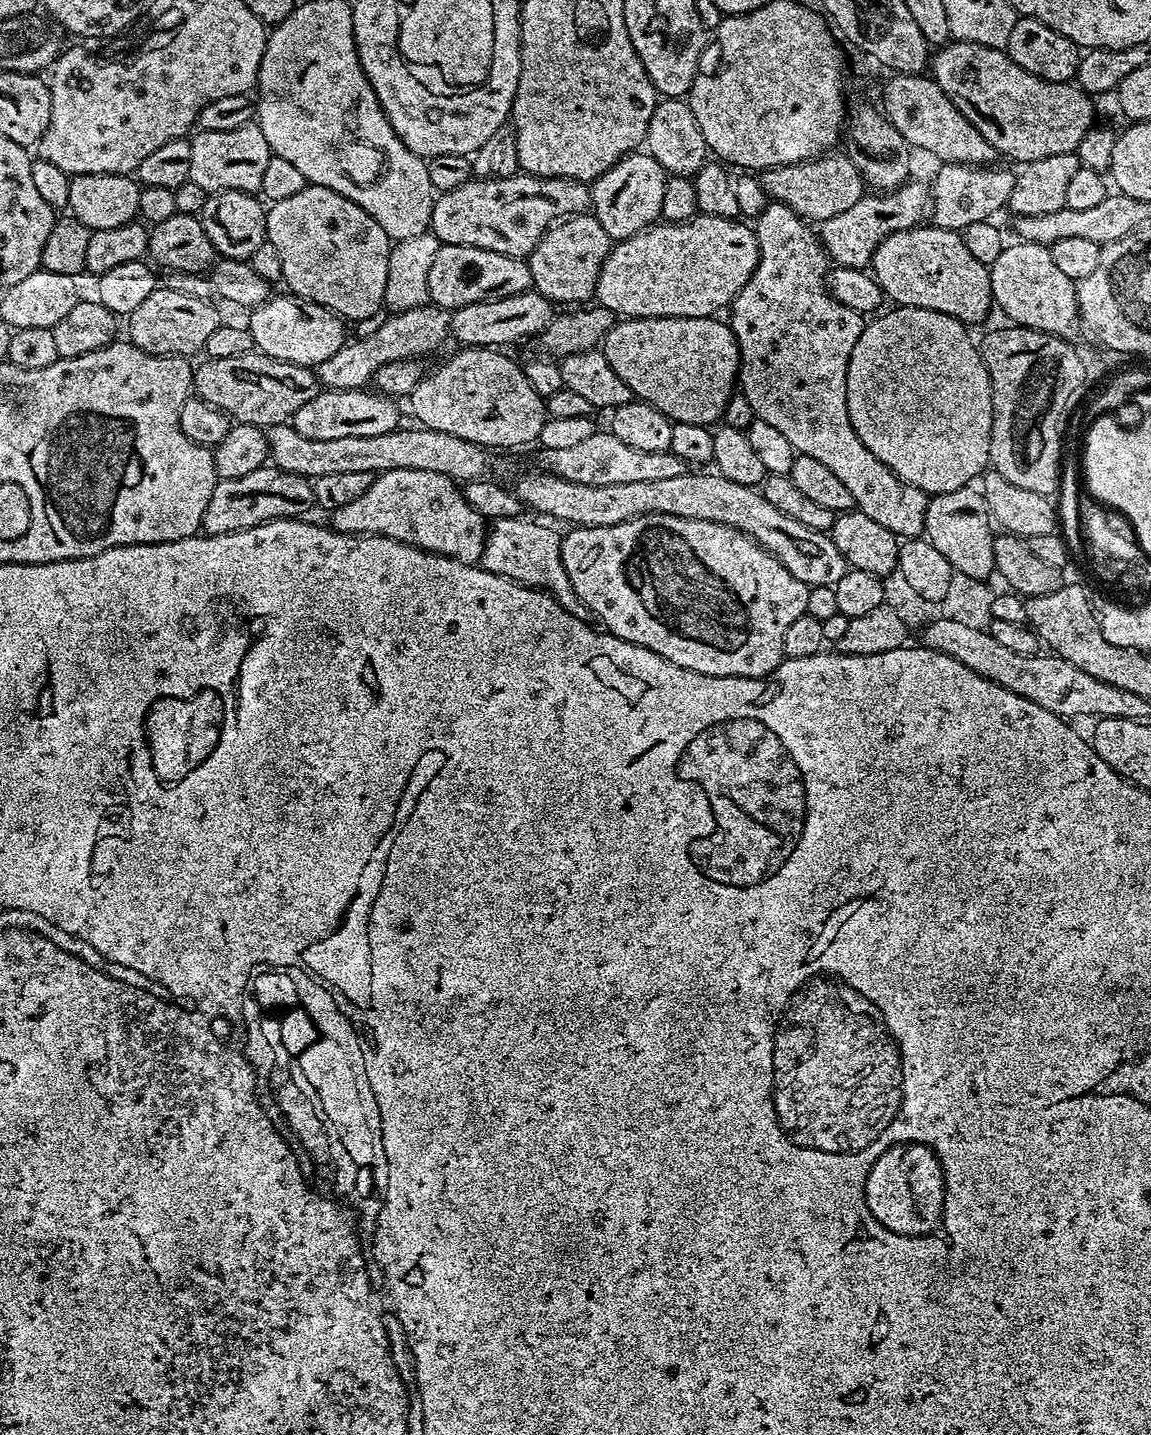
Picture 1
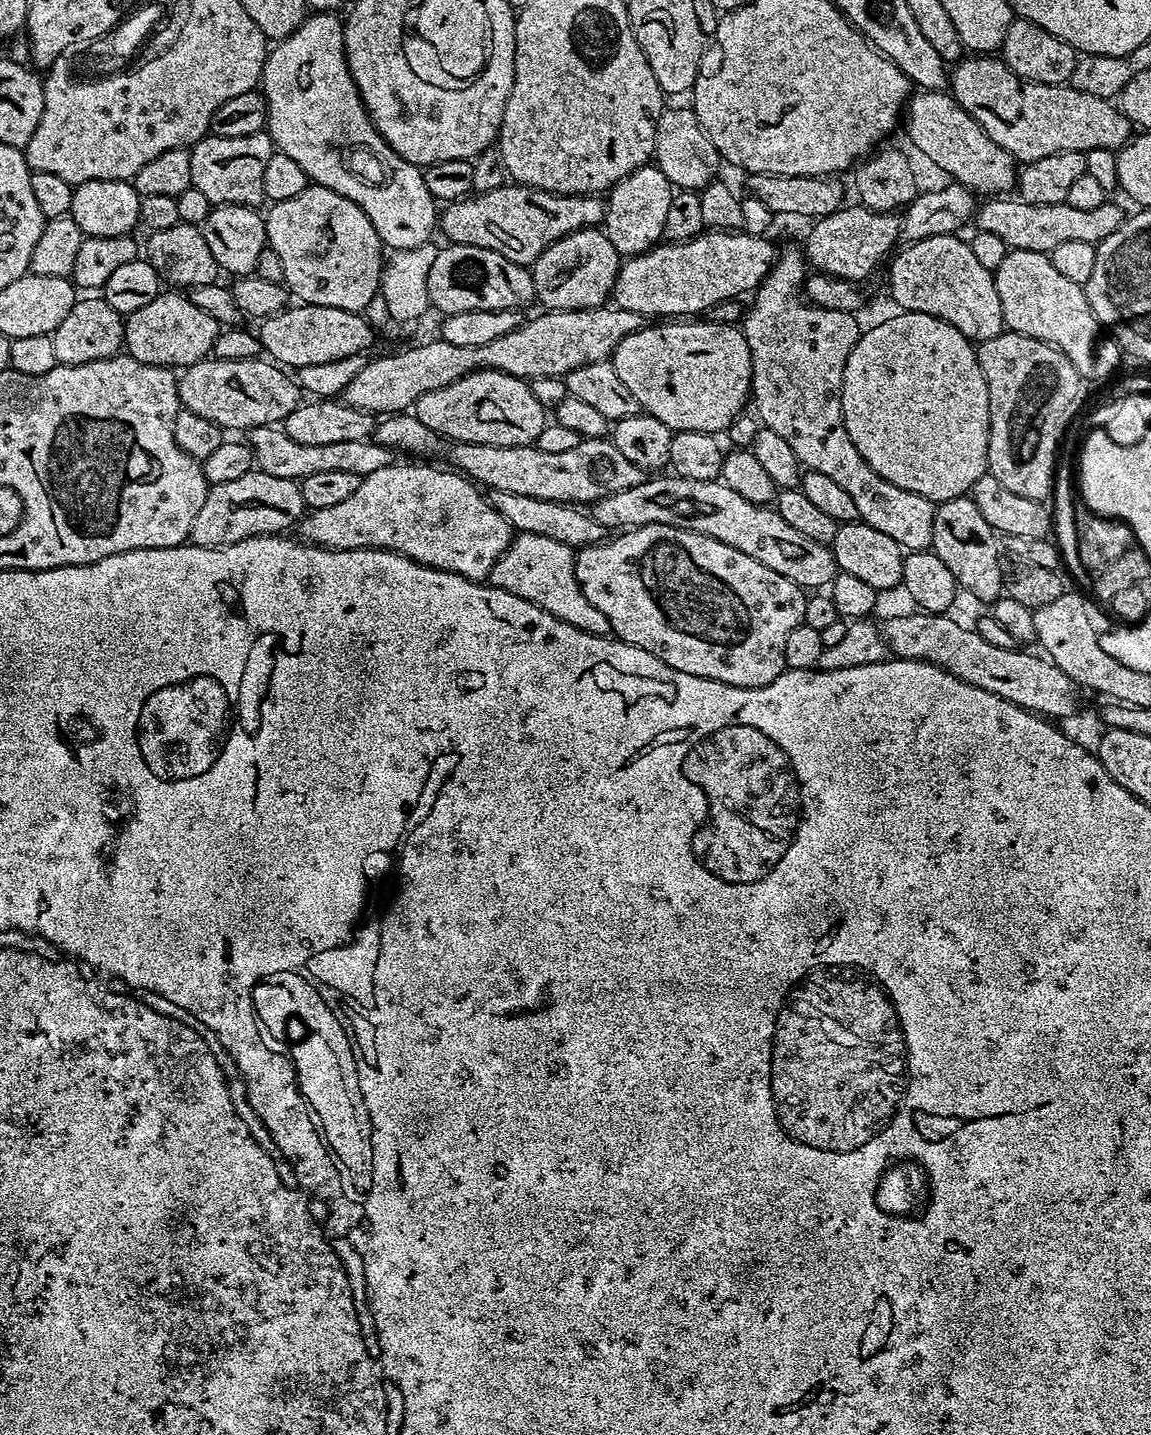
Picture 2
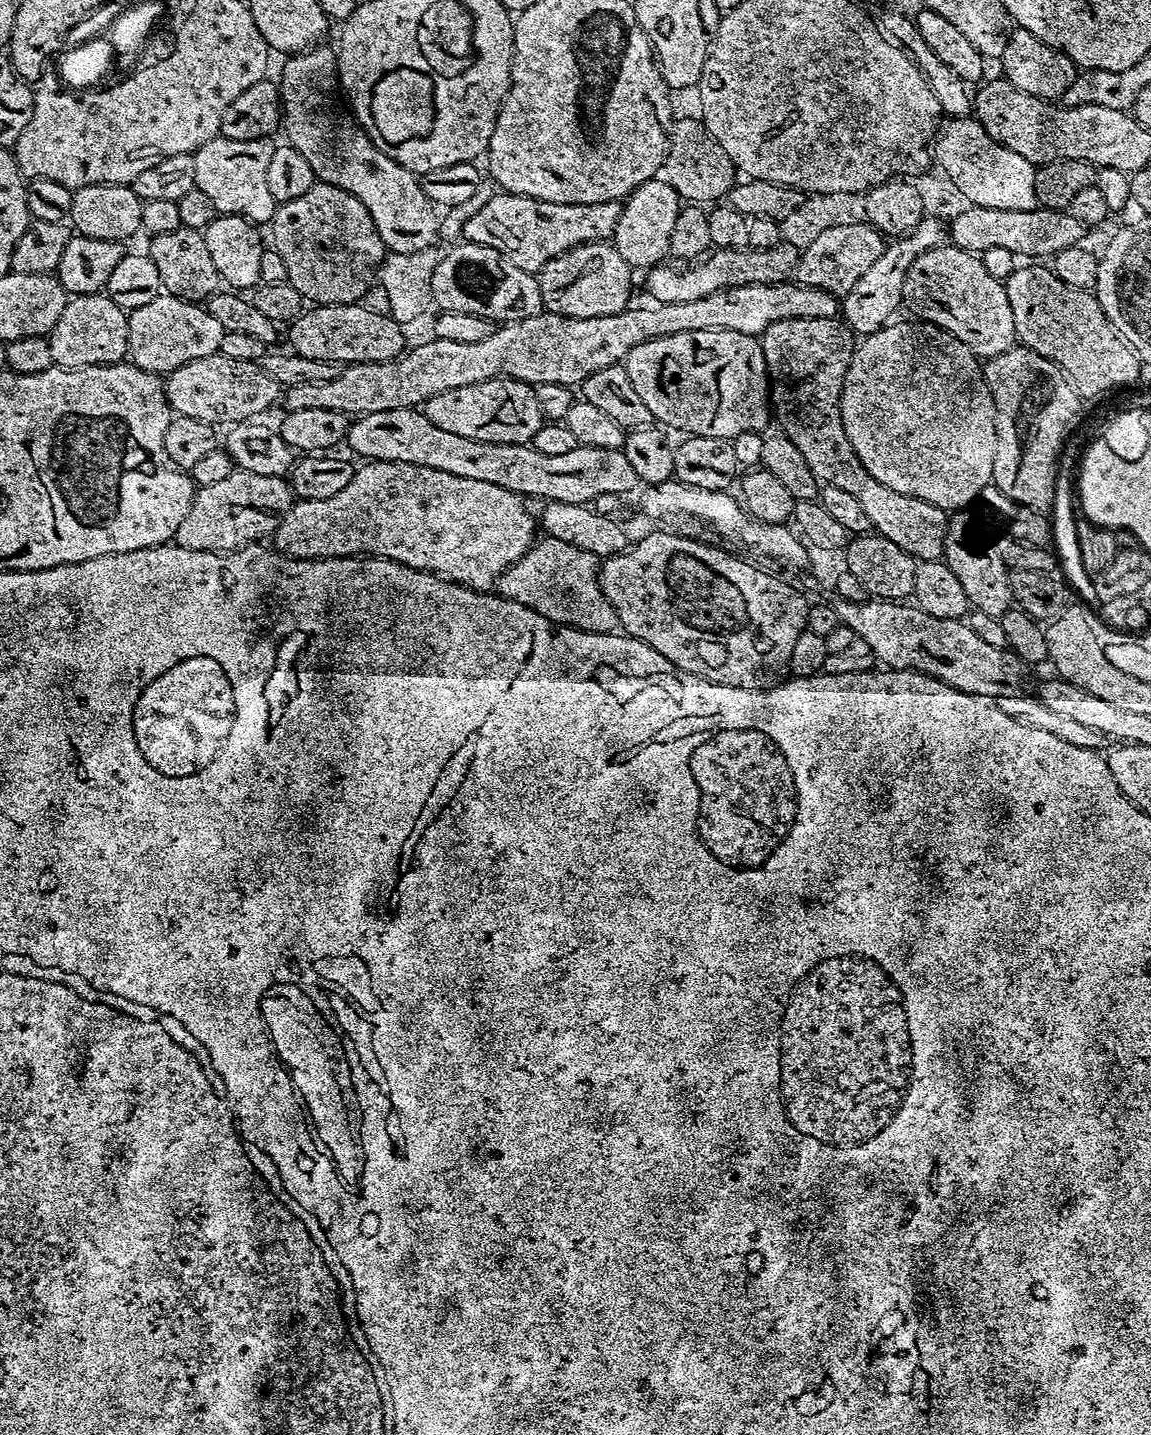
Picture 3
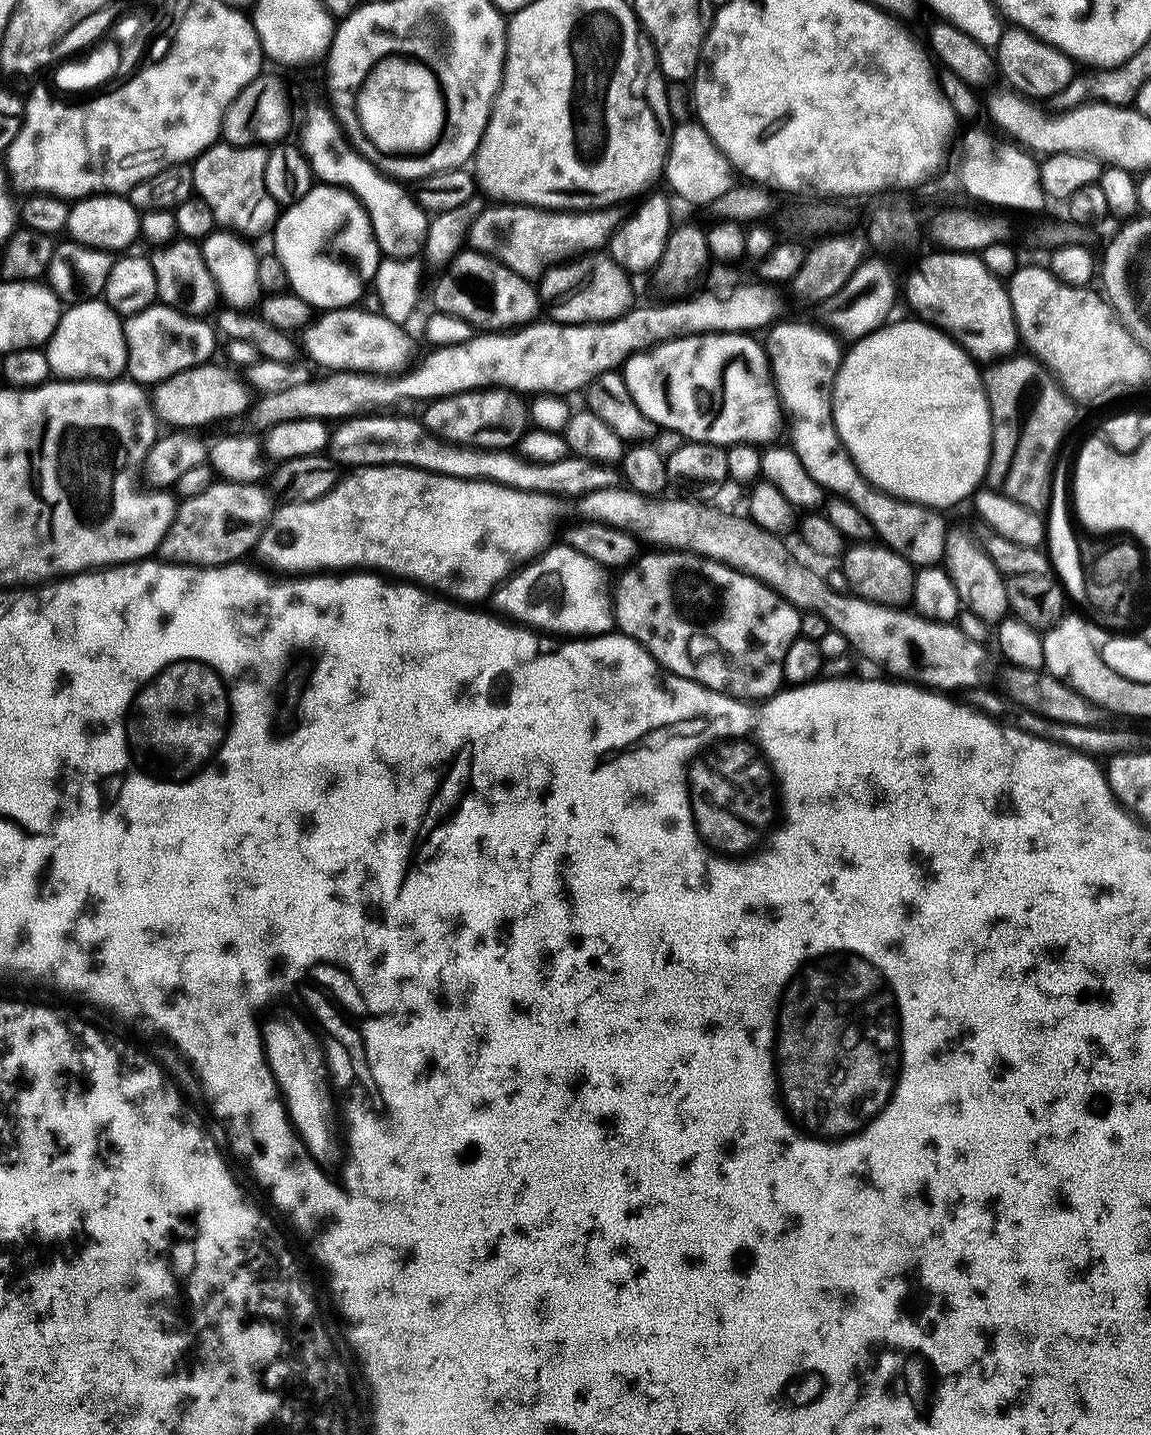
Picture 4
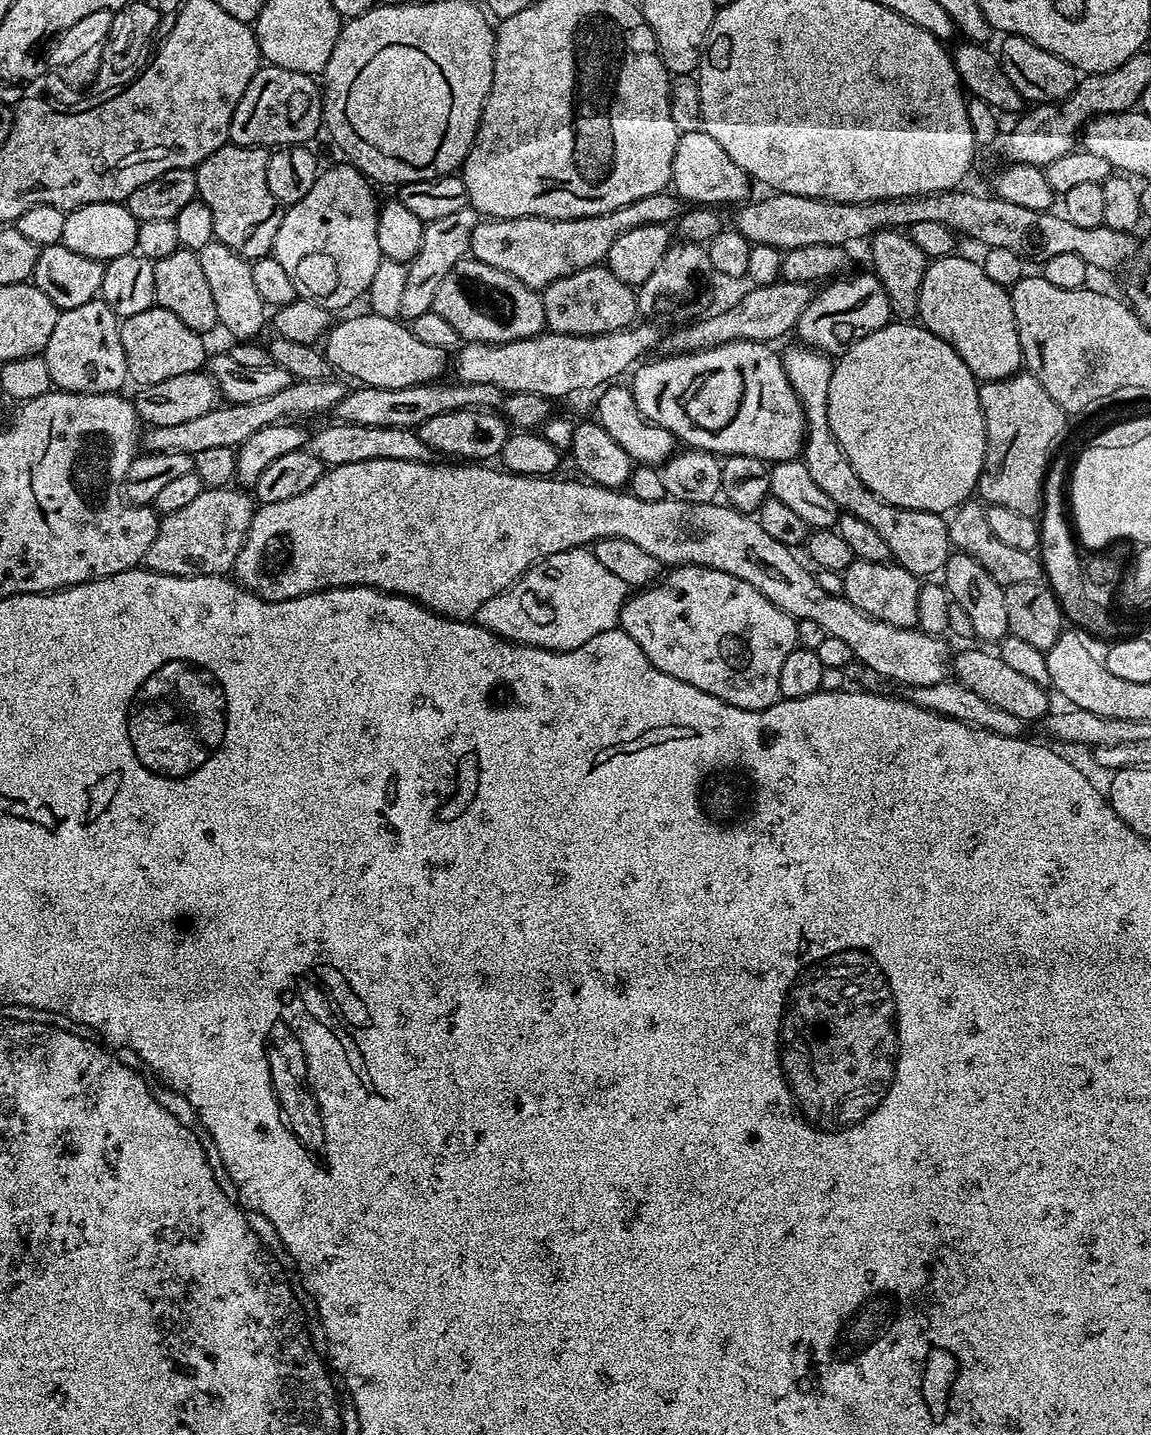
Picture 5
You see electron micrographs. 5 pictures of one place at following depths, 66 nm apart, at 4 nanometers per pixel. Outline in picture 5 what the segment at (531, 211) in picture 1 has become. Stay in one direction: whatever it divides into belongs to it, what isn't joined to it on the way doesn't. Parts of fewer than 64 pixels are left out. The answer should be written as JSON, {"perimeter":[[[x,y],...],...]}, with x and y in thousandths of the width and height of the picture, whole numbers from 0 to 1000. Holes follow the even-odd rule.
{"perimeter":[[[578,132],[561,138],[554,138],[554,141],[547,141],[547,144],[530,146],[530,149],[509,152],[421,152],[414,157],[408,166],[408,178],[422,185],[429,185],[450,194],[450,197],[454,197],[458,201],[472,202],[477,201],[485,194],[492,194],[507,187],[519,186],[527,179],[530,171],[533,171],[533,166],[537,166],[544,160],[559,156],[579,157],[586,154],[592,145],[592,140],[583,133]]]}

